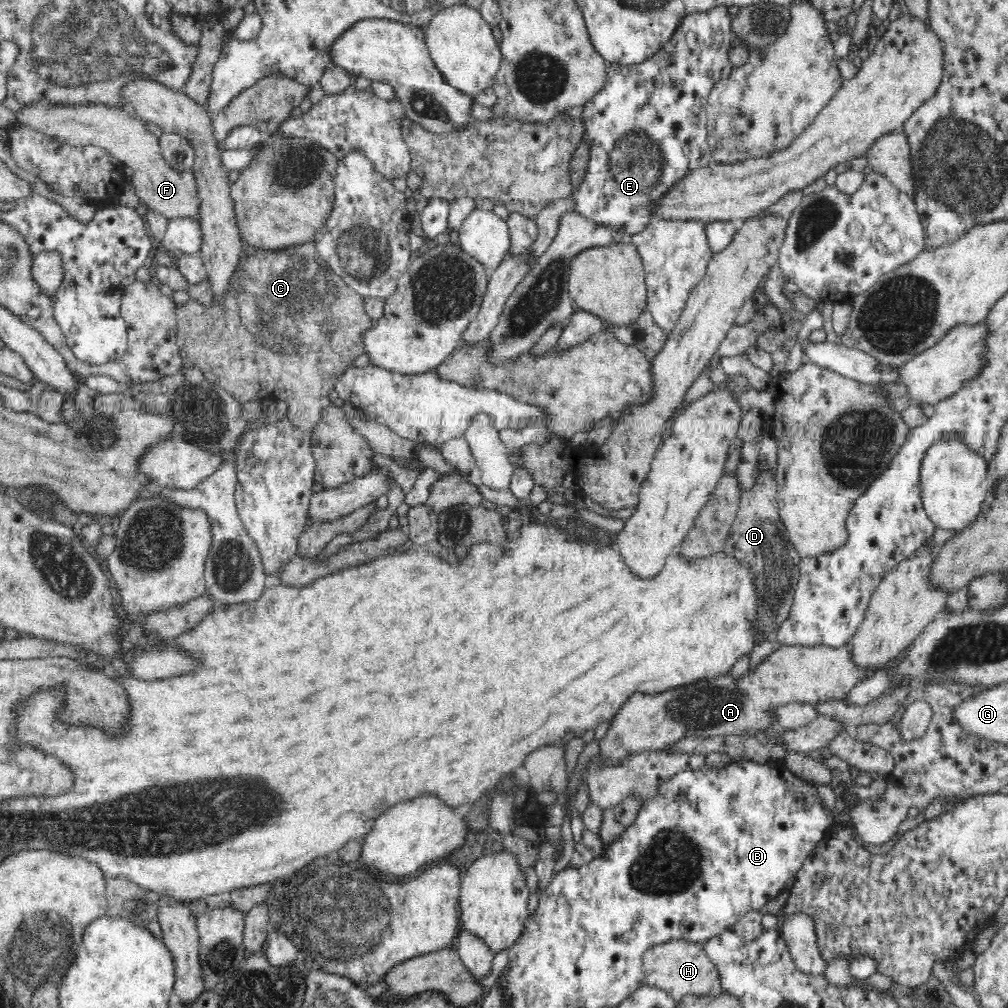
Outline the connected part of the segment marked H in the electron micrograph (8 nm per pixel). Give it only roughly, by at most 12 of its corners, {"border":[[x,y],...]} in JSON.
{"border":[[674,940],[643,955],[645,984],[674,1001],[723,993],[702,943]]}

